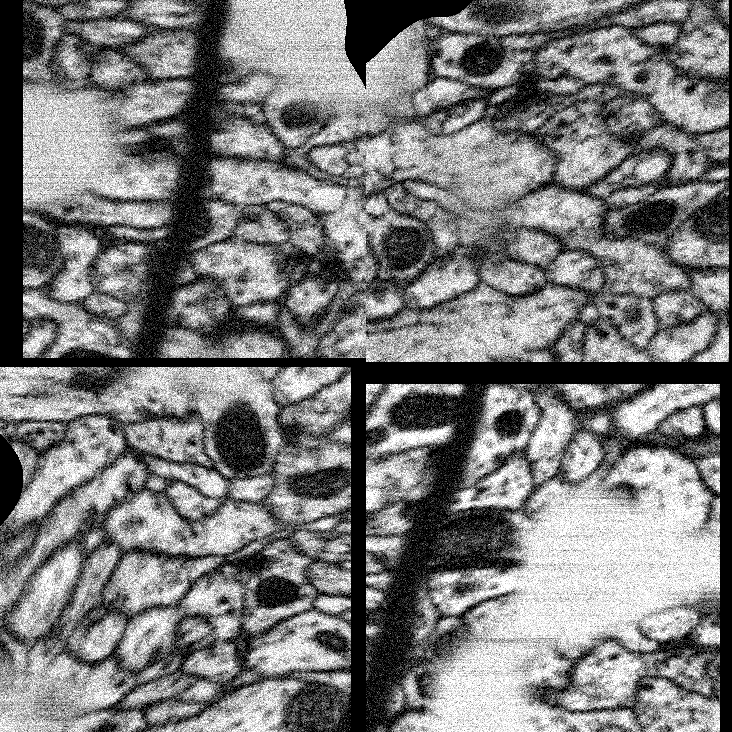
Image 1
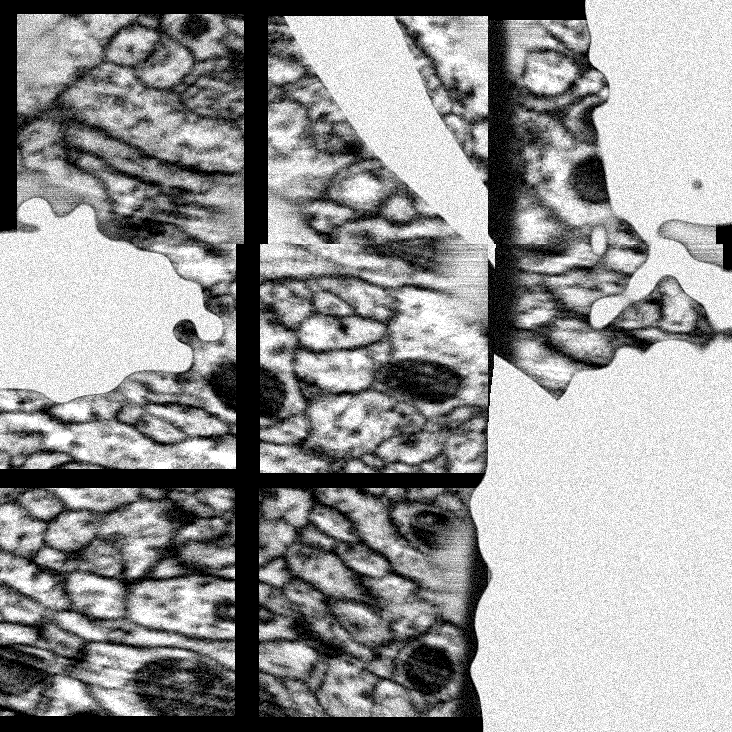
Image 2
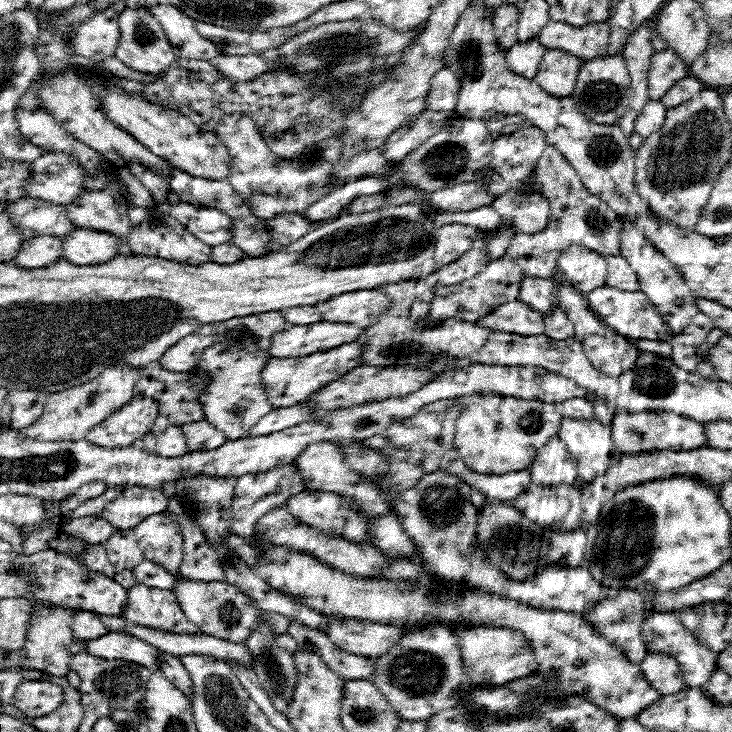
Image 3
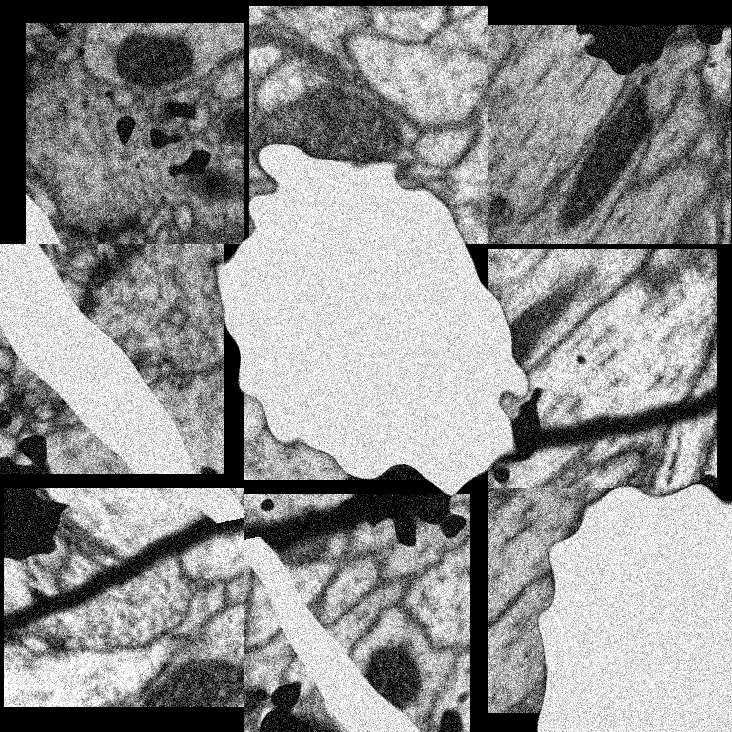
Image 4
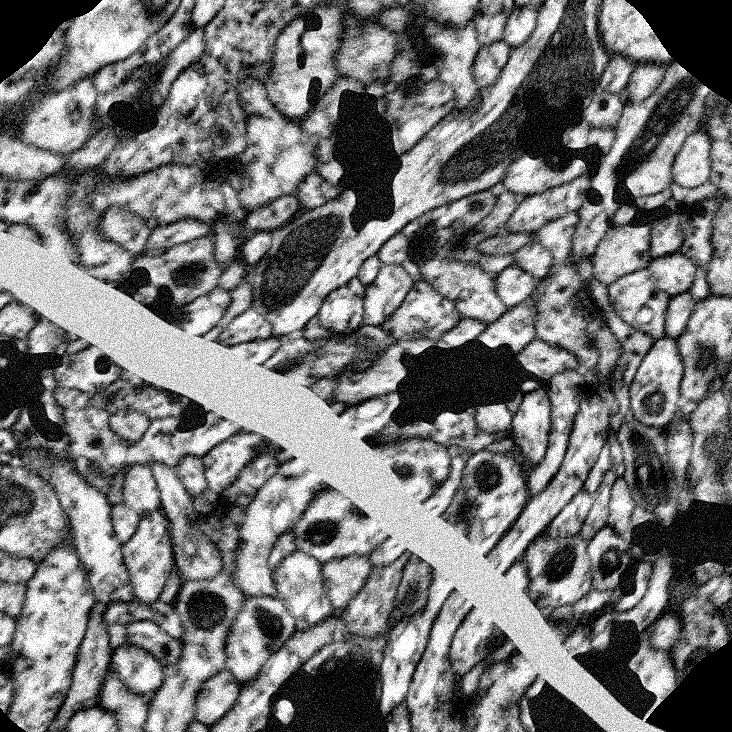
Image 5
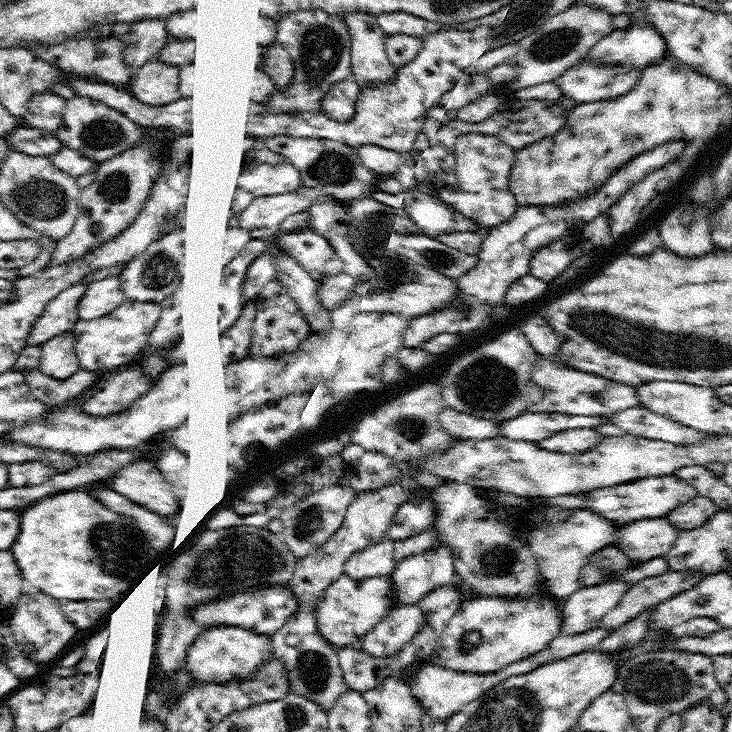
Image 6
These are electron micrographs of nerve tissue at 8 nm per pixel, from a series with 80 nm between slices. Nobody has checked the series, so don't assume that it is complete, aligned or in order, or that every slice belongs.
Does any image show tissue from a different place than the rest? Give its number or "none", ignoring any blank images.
4

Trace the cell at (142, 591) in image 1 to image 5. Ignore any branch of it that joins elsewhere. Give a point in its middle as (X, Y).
(617, 258)

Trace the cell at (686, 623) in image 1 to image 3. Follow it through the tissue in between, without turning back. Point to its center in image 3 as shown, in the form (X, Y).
(662, 671)

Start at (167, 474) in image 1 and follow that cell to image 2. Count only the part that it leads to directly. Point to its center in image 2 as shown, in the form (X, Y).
(195, 422)

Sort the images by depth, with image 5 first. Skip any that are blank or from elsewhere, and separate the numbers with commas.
5, 3, 2, 6, 1

